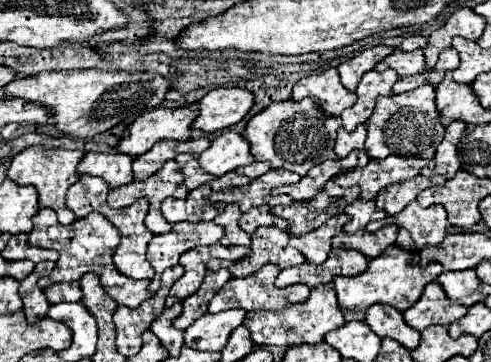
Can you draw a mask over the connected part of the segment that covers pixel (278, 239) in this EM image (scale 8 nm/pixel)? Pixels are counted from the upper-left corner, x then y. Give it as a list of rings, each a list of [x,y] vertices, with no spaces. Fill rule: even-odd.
[[[260,228],[252,234],[252,252],[250,256],[238,260],[238,262],[228,262],[228,260],[210,260],[208,270],[220,270],[228,268],[234,276],[250,276],[252,272],[260,270],[264,264],[272,262],[280,268],[288,268],[294,264],[302,264],[304,256],[292,248],[288,248],[290,234],[286,230],[278,228]]]

